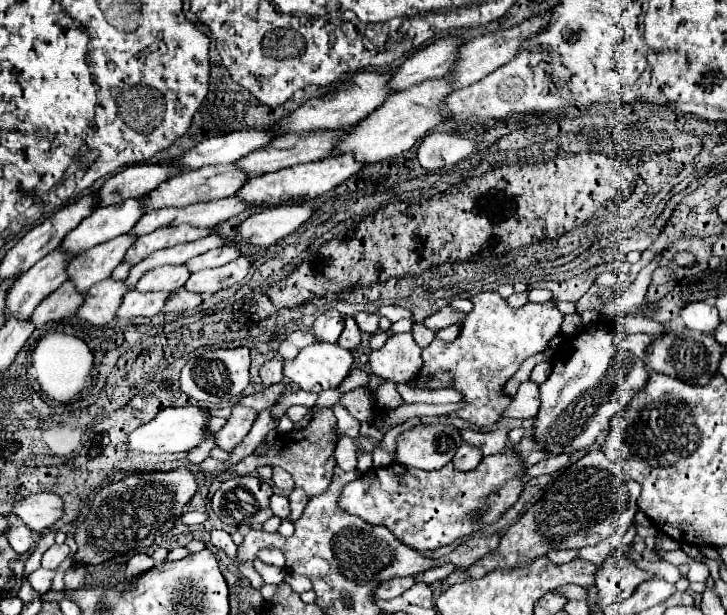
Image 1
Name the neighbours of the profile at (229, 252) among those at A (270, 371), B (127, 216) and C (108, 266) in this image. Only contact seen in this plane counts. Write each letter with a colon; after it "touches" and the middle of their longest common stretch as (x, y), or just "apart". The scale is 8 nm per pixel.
A: apart
B: apart
C: apart

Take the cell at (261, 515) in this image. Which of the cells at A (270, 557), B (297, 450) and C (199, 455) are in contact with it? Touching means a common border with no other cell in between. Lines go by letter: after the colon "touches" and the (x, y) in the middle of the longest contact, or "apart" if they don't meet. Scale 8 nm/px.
A: apart
B: touches (244, 475)
C: apart

